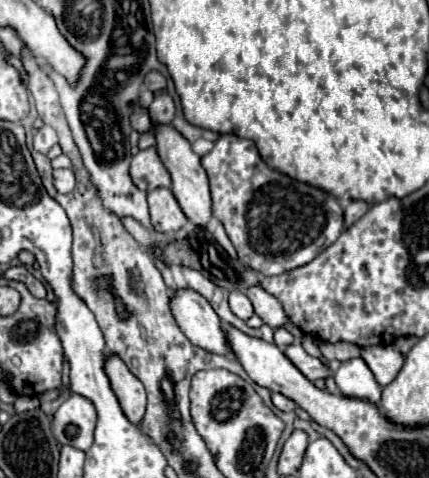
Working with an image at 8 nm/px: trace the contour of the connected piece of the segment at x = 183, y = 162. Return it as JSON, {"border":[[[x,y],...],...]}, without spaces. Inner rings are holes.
{"border":[[[159,125],[157,127],[157,151],[159,151],[159,157],[163,161],[163,165],[167,167],[167,171],[171,173],[171,179],[173,179],[173,185],[171,185],[171,191],[173,195],[177,197],[183,213],[187,215],[187,219],[191,223],[195,223],[197,227],[207,227],[209,219],[213,217],[211,213],[211,195],[209,195],[209,181],[207,181],[207,173],[205,169],[201,167],[199,163],[199,155],[195,155],[191,151],[191,145],[189,141],[179,133],[175,131],[173,127],[169,125]]]}

